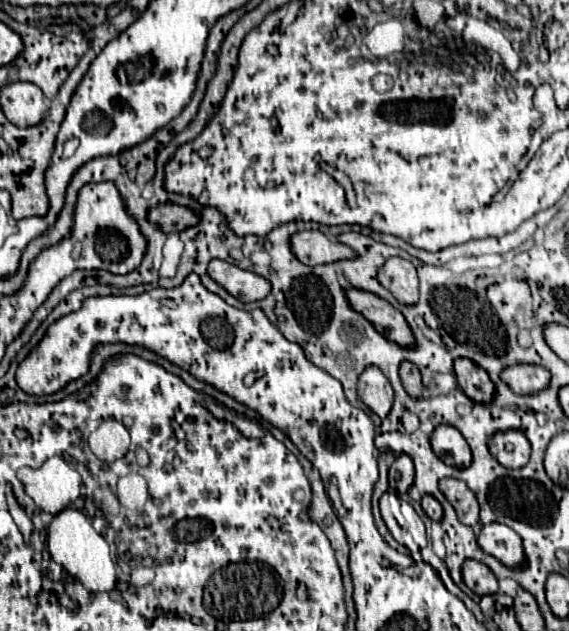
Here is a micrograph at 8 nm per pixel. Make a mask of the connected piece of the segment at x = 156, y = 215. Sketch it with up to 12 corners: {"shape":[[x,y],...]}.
{"shape":[[176,203],[148,209],[164,233],[180,233],[198,217]]}

